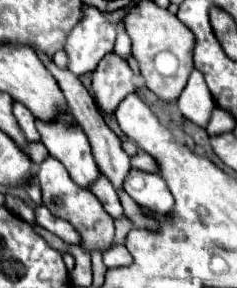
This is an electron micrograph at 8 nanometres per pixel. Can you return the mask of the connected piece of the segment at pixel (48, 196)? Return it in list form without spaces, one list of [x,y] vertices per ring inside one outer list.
[[[51,155],[37,167],[37,181],[41,185],[41,193],[43,193],[43,205],[47,209],[53,211],[53,215],[69,221],[83,237],[83,247],[87,251],[99,249],[105,251],[111,247],[113,243],[113,219],[105,213],[103,205],[97,201],[97,197],[89,191],[79,187],[67,173],[67,169],[63,167],[63,163],[59,163],[57,159],[53,159]]]

